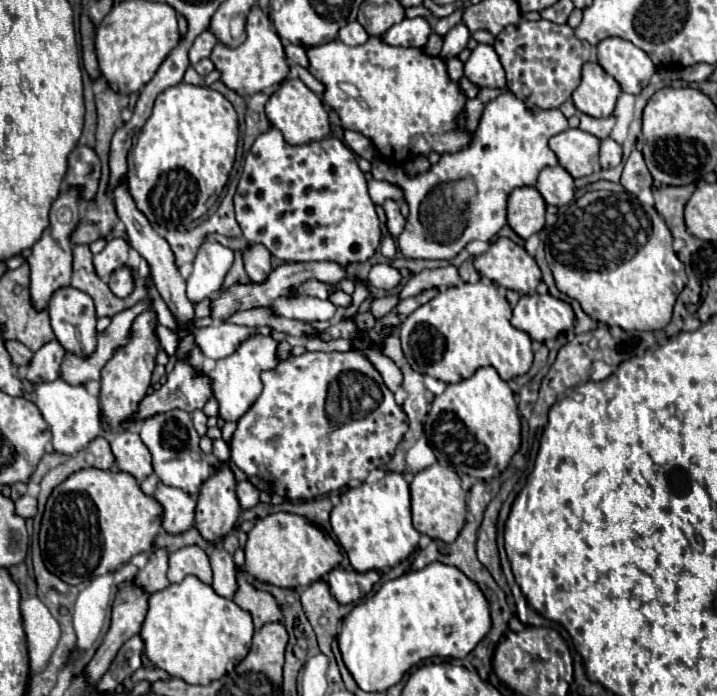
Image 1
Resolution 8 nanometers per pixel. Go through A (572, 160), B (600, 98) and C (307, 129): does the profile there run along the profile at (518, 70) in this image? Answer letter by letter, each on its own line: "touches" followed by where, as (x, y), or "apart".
A: apart
B: touches (580, 77)
C: apart

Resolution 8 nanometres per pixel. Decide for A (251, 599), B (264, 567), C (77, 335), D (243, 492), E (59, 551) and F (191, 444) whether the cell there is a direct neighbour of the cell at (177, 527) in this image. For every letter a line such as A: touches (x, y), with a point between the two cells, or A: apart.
A: apart
B: apart
C: apart
D: apart
E: touches (162, 510)
F: touches (178, 488)

